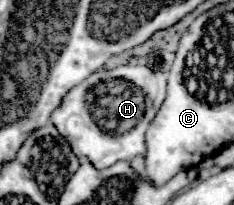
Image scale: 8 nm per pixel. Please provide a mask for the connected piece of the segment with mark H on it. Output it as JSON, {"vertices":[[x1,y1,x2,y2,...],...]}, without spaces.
{"vertices":[[120,65,116,69,100,69,72,87,62,105,50,115,52,125,66,139,78,159,88,159,96,169,106,169,116,161,130,161,146,151,146,131,166,99,166,75,146,65]]}

